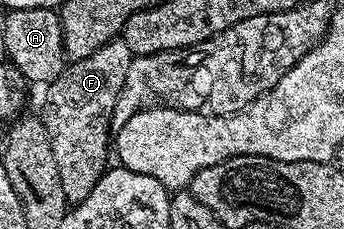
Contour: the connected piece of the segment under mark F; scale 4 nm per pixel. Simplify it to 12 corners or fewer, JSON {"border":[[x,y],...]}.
{"border":[[119,37],[45,88],[69,204],[107,168],[131,58]]}

